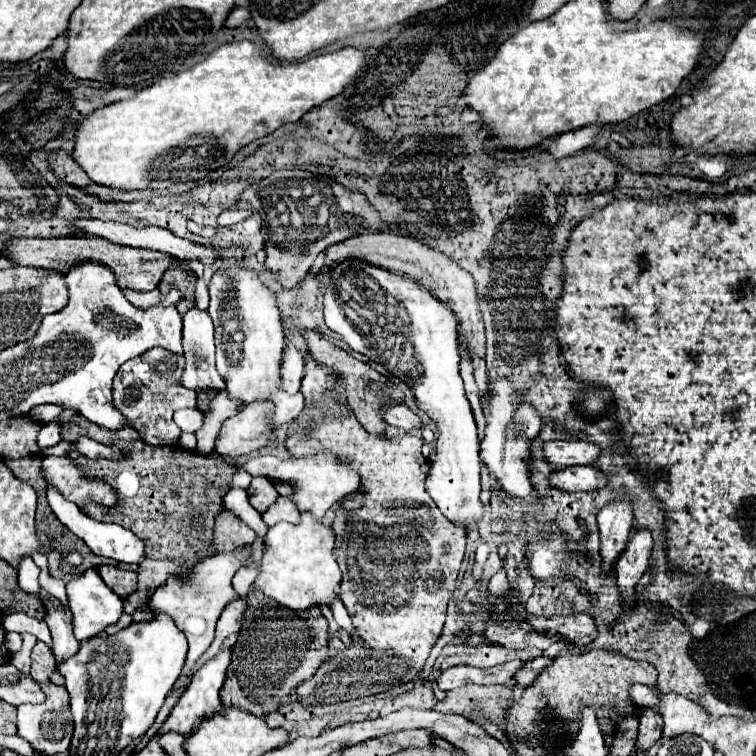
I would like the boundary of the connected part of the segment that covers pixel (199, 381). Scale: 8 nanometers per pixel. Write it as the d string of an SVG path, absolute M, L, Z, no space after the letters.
M197 307L189 309L183 315L183 349L185 349L185 373L181 383L189 389L223 389L225 381L217 371L215 365L215 343L213 343L213 321L207 315L207 311L201 311Z

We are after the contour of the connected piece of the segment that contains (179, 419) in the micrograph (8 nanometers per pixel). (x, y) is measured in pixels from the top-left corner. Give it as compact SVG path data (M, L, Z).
M197 408L179 409L173 415L175 423L183 429L183 431L197 431L199 429L199 416L202 416L202 412Z

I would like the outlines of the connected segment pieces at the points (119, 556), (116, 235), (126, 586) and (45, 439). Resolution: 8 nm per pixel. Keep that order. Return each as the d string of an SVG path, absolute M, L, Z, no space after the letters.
M47 485L47 501L53 509L53 513L59 517L59 521L63 525L67 525L79 539L83 539L89 549L95 555L103 555L103 557L111 557L115 561L123 561L123 563L141 563L145 559L145 543L129 529L121 527L121 525L113 525L113 523L103 523L103 521L95 521L89 515L85 515L77 505L73 505L71 501L67 501L55 485Z
M77 219L75 225L77 225L77 229L87 231L87 235L99 235L107 241L123 243L123 245L131 245L131 247L145 247L145 249L163 251L163 253L177 257L181 261L199 259L201 263L211 265L213 259L217 257L217 253L211 247L203 247L193 241L181 239L161 227L137 229L137 227L121 225L117 221L113 223L113 221L101 221L101 219Z
M101 565L99 569L101 579L109 589L113 589L117 595L131 595L137 589L137 573L135 571L125 571L117 569L111 565Z
M67 407L67 409L61 411L61 415L57 419L45 423L43 429L41 429L41 433L39 433L39 437L37 437L39 445L41 447L53 447L53 445L57 445L57 441L61 441L61 425L65 421L69 421L71 417L75 417L75 415L77 415L77 411L71 409L71 407Z

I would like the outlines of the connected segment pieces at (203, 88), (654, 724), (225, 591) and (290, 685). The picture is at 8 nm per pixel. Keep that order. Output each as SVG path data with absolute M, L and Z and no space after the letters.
M235 41L235 43L229 43L229 45L221 45L219 49L215 49L207 59L203 59L199 65L187 69L187 71L181 71L169 79L161 79L157 83L153 83L151 87L145 87L141 89L137 95L125 99L125 101L119 101L119 103L111 103L103 109L97 109L93 115L85 117L83 123L79 125L77 133L75 133L75 149L73 149L73 157L75 161L83 167L83 171L91 177L91 181L95 183L101 183L101 185L109 185L109 187L117 187L117 189L145 189L145 187L151 187L151 189L163 189L167 185L173 185L173 183L179 183L179 181L195 181L195 179L201 179L205 177L207 171L213 171L213 169L219 169L225 165L225 161L229 161L243 145L259 139L259 137L265 137L269 133L273 133L275 129L279 129L281 125L285 123L295 123L299 121L307 111L311 111L313 107L325 103L327 99L339 95L347 85L351 85L355 81L355 77L361 73L361 69L365 67L365 51L359 49L359 47L341 47L337 51L329 51L329 53L321 53L321 55L315 55L315 57L307 57L307 59L301 59L301 61L295 61L295 63L277 63L263 55L259 45L253 43L253 41Z
M645 707L641 709L639 717L639 735L637 735L637 747L639 749L649 749L659 737L663 729L663 717L661 713Z
M241 549L233 553L225 553L225 555L215 555L215 557L209 557L197 563L183 577L169 575L167 583L151 595L151 603L149 603L151 609L155 613L167 613L175 621L175 625L181 629L181 633L185 635L189 643L189 651L187 651L187 659L183 667L183 675L187 677L193 675L193 667L197 659L209 649L213 641L213 633L215 633L215 623L221 611L225 609L229 601L235 599L231 579L239 567L241 567Z
M249 591L247 595L243 619L243 629L233 645L233 657L221 689L221 703L225 707L237 707L257 717L265 717L283 707L295 687L311 679L317 667L329 659L327 621L319 607L291 611L255 591Z

